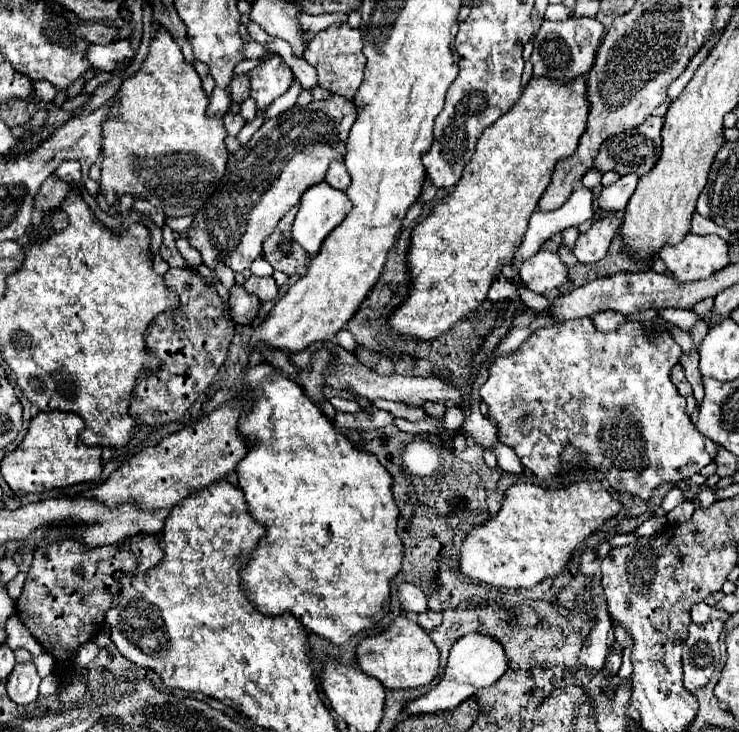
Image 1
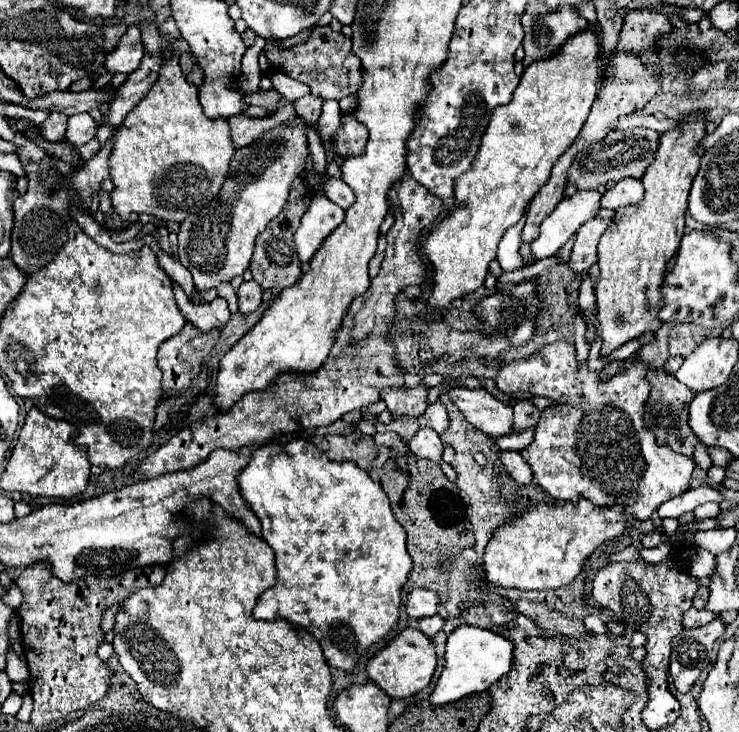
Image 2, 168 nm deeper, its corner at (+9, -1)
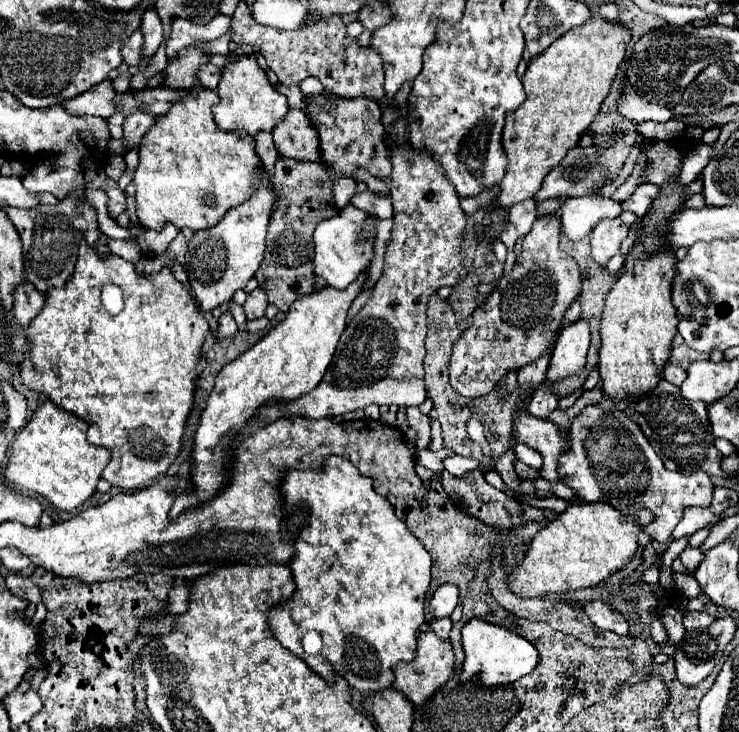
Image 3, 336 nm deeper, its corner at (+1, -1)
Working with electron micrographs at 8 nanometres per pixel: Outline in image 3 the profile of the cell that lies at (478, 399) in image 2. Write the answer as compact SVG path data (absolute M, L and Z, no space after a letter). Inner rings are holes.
M519 411L519 417L513 421L515 437L517 441L533 447L543 455L543 469L541 475L547 481L561 481L557 467L559 467L559 455L569 449L567 435L557 425L537 419L529 415L529 411Z

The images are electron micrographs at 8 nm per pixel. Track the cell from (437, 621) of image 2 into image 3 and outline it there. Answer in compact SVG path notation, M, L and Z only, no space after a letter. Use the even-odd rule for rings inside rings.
M445 617L445 619L433 619L433 621L431 621L431 629L433 629L441 639L449 639L451 627L453 627L453 623L451 623L449 617Z

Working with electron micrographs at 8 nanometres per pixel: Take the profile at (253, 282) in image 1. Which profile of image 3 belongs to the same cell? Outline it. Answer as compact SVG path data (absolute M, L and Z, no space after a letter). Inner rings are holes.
M255 289L255 291L251 291L249 295L247 295L247 301L245 301L245 305L243 305L243 309L245 309L245 315L247 315L247 321L253 321L253 319L259 319L259 317L263 317L265 315L265 309L267 309L267 295L265 295L265 291L263 289Z

